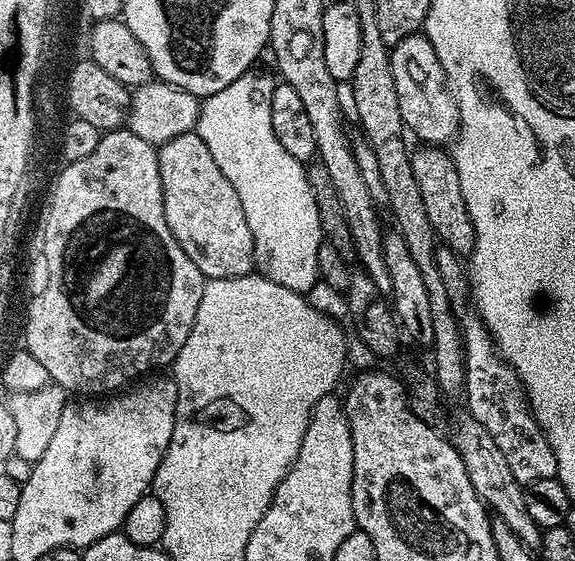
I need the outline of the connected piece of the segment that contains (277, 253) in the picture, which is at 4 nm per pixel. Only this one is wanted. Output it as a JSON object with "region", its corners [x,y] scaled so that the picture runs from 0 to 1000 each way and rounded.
{"region":[[[437,125],[426,128],[410,146],[376,160],[376,168],[357,173],[344,194],[344,244],[362,260],[369,283],[417,353],[424,367],[424,389],[431,389],[431,410],[438,410],[442,469],[447,483],[501,517],[537,522],[537,513],[555,504],[553,442],[562,435],[557,410],[557,381],[550,381],[550,353],[536,339],[536,317],[527,287],[508,282],[473,232],[473,160],[480,143],[463,128]]]}

